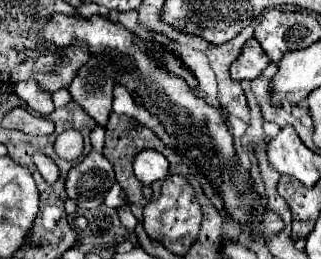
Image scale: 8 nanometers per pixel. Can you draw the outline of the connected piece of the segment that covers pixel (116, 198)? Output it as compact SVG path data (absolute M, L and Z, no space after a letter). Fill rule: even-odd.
M115 183L115 187L107 193L107 197L105 197L105 205L107 207L121 207L121 205L125 205L125 193L123 193L123 189Z

